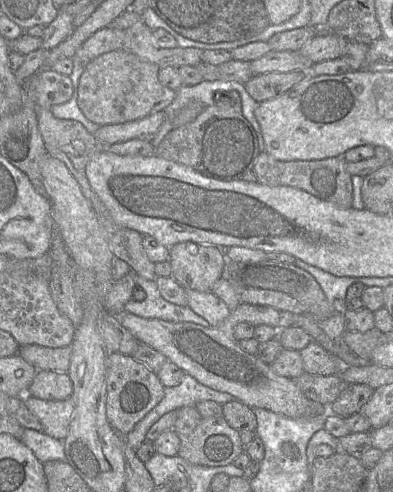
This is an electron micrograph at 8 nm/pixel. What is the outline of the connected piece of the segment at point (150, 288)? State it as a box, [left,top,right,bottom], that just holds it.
[124,275,210,327]

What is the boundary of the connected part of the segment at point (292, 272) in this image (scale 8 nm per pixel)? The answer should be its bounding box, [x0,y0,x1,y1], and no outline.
[222,260,335,322]

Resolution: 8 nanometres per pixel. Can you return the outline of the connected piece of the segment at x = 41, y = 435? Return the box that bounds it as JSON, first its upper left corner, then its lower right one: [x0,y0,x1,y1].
[20,429,65,464]

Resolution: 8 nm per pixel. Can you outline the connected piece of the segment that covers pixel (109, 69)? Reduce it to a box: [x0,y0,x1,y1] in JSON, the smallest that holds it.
[78,50,176,126]

